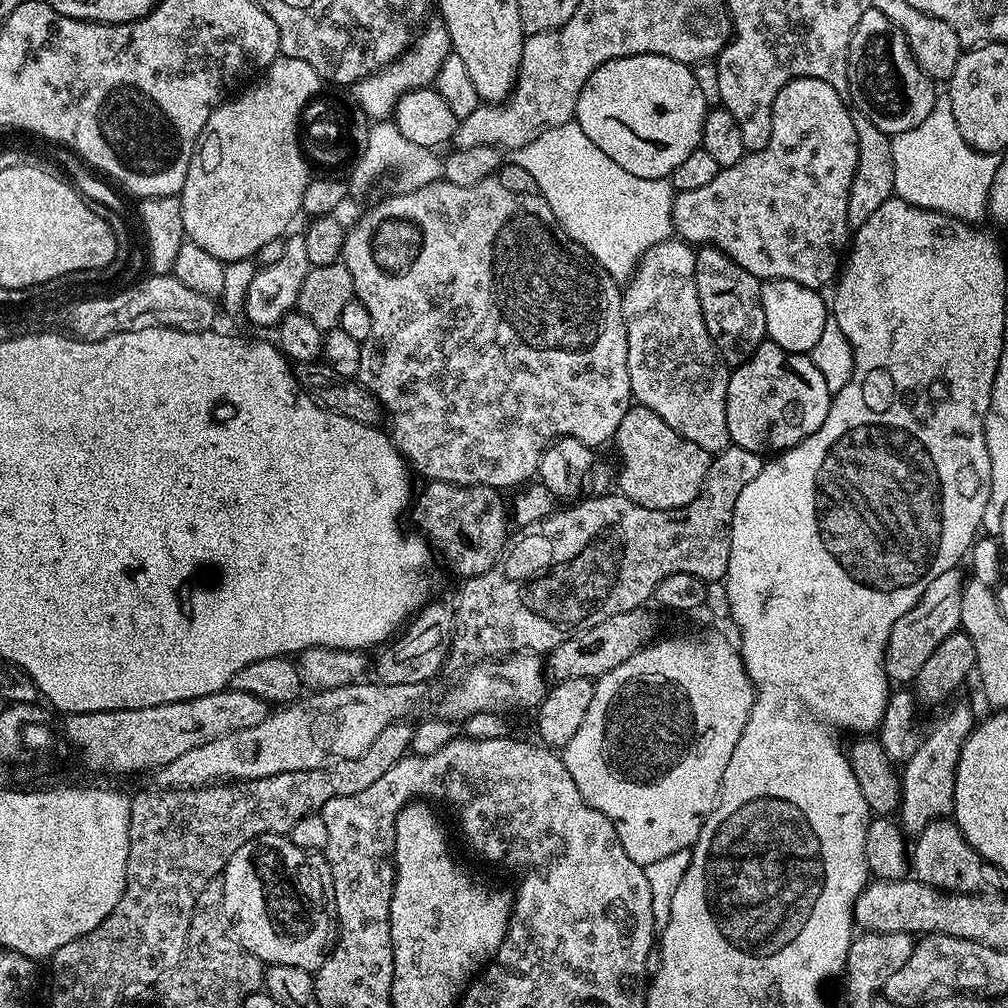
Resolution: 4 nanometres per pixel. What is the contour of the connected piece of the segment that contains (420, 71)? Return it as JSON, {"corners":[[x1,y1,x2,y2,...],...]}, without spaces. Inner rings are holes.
{"corners":[[432,18,420,29,411,49,401,54,393,64,381,68,373,76,361,80,354,88,354,99,369,118,380,122,391,117,396,111,396,103,400,96,415,88,427,88,435,81,438,74,438,66,448,56,452,47,448,31,443,20]]}

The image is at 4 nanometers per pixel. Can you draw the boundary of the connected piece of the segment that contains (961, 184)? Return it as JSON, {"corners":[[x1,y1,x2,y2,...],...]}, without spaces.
{"corners":[[946,94,937,95,934,110,905,132,892,137,892,153,894,154,894,193,907,204,915,208,925,208,931,212,941,212,954,220,980,222,988,212,988,195,994,182,994,174,1000,165,1000,156,990,152,974,150,962,138,962,130,958,130,958,122,954,122,954,110,950,106,950,98]]}

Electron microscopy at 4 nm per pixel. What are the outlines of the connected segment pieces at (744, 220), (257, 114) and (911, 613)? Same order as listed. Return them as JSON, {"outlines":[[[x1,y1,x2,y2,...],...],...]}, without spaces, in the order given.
{"outlines":[[[800,78,792,79,789,84,778,90,778,98,774,98,772,107,772,134,768,138,768,145,757,152,750,152,734,166,721,168,720,173,714,178,714,182,706,182,699,190,686,190,676,192,672,202,672,226,675,235,679,239,693,246,708,246,721,248,731,260,738,262,742,270,754,274,757,280,789,280,798,282,802,286,810,286,817,290,823,289,823,284,831,285,837,279,842,268,842,257,846,252,846,245,850,240,848,227,848,199,854,182,856,167,860,161,860,143,858,134,854,130,854,118,849,105,840,97,838,90,824,79]],[[279,55,262,78,248,87,252,86,241,96,233,95,212,109,206,126,202,126,202,134,196,139,186,182,178,194,185,237,225,264,252,260,266,242,283,237,292,228,292,219,301,215,302,190,306,190,310,179,310,164,300,151,296,127,301,127,305,106,321,91,322,81,314,66,298,62,298,58]],[[959,567,946,570,946,574,938,574,930,586,922,594,922,598,890,630,888,645,884,651,884,673,889,681,908,680,915,681,918,670,922,670,922,662,938,650,942,638,960,628,960,615,962,614,962,590,966,583,966,576,960,573]]]}

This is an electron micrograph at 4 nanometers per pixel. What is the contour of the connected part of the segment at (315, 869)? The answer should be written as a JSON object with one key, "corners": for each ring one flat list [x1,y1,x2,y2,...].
{"corners":[[266,832,243,844,230,857,222,875,225,882,222,911,242,947,256,955,265,966,298,966,315,973,324,965,338,921,332,873,326,870,319,855,304,853,287,835]]}

